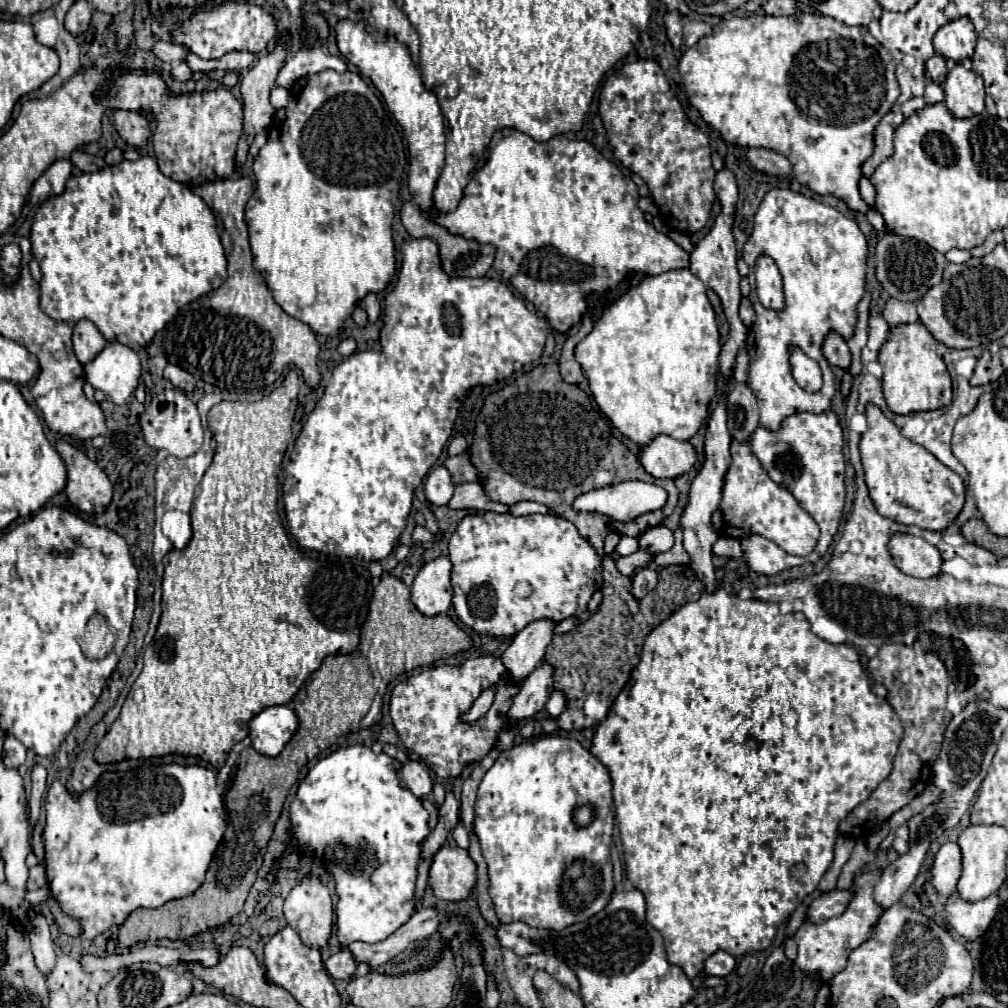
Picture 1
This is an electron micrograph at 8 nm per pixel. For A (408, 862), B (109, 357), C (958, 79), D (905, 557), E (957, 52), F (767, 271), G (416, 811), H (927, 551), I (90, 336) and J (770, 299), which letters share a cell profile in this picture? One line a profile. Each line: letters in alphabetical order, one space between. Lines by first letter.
A G
B
C
D H
E
F J
I

